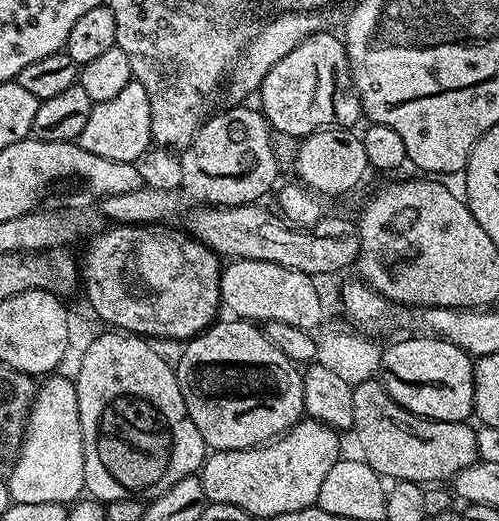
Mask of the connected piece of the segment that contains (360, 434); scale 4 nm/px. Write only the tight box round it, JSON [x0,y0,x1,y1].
[351,377,478,484]

